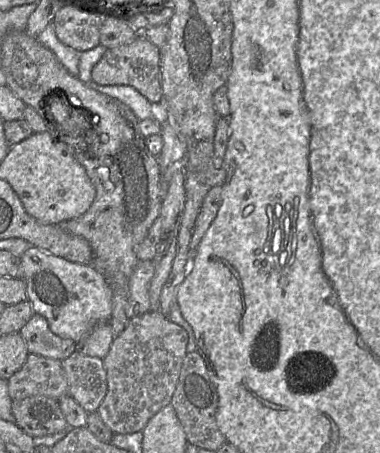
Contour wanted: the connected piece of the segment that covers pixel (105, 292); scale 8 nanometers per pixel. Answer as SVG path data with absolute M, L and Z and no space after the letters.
M35 246L25 251L20 260L27 300L36 314L46 318L55 335L78 344L97 325L109 322L112 314L112 288L93 265L74 263Z

